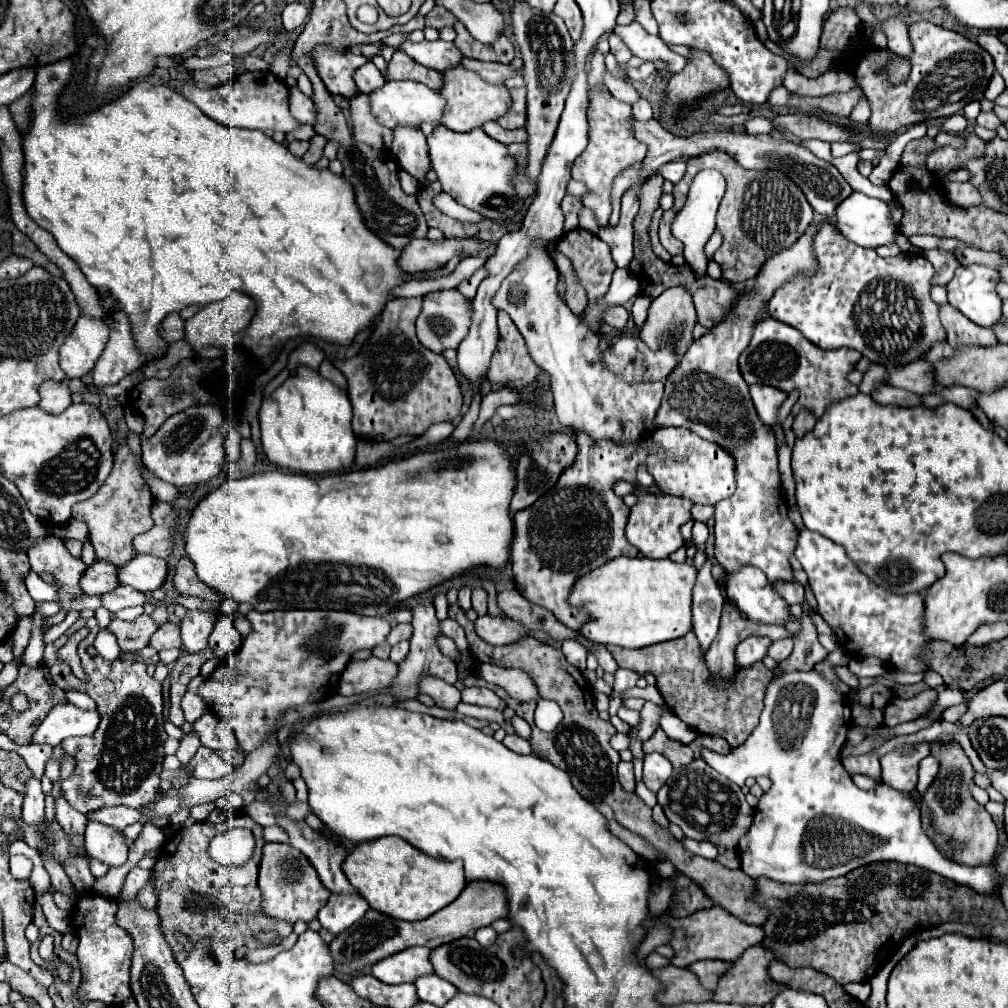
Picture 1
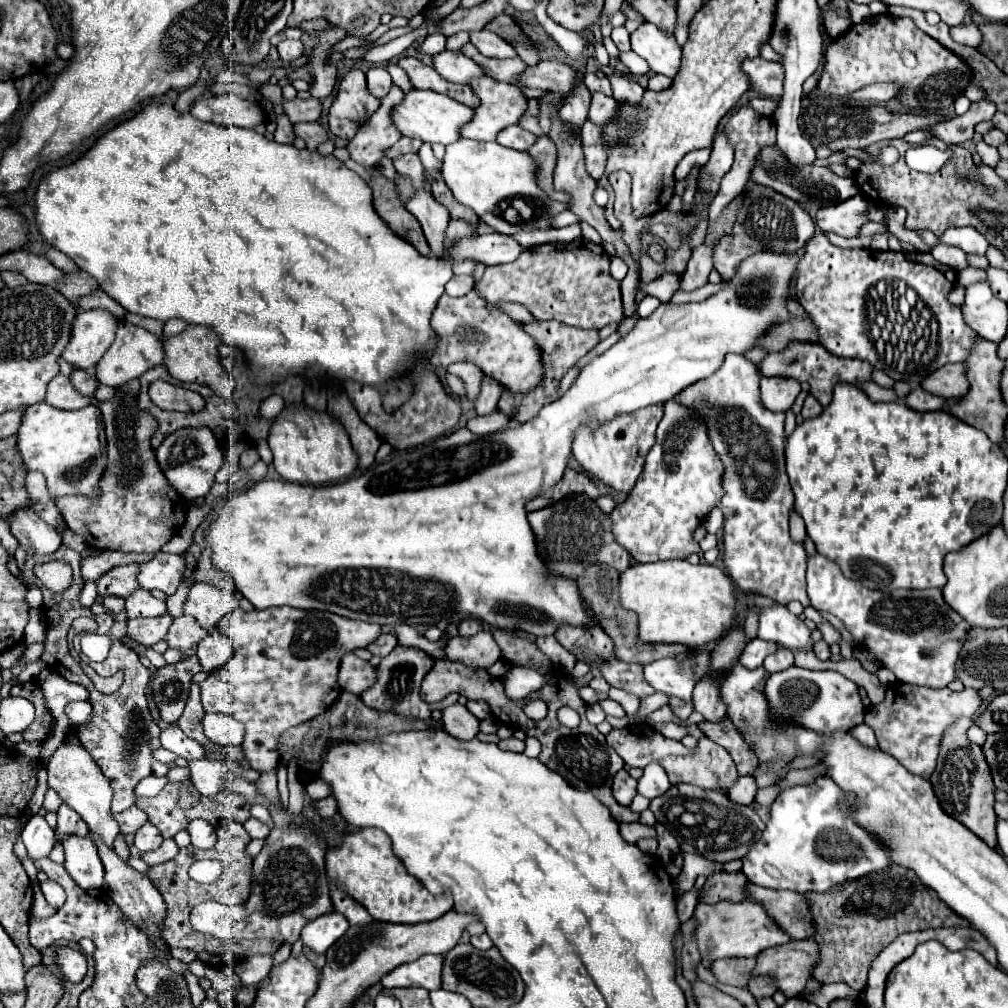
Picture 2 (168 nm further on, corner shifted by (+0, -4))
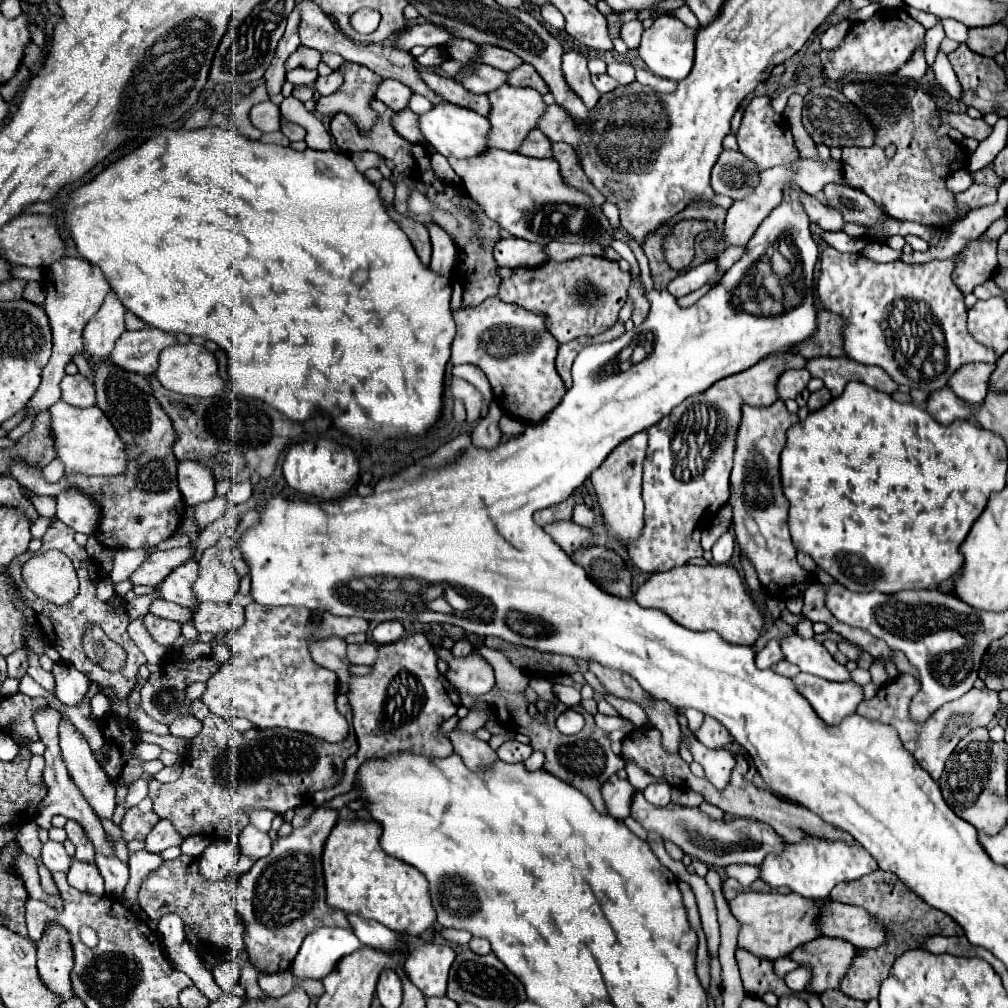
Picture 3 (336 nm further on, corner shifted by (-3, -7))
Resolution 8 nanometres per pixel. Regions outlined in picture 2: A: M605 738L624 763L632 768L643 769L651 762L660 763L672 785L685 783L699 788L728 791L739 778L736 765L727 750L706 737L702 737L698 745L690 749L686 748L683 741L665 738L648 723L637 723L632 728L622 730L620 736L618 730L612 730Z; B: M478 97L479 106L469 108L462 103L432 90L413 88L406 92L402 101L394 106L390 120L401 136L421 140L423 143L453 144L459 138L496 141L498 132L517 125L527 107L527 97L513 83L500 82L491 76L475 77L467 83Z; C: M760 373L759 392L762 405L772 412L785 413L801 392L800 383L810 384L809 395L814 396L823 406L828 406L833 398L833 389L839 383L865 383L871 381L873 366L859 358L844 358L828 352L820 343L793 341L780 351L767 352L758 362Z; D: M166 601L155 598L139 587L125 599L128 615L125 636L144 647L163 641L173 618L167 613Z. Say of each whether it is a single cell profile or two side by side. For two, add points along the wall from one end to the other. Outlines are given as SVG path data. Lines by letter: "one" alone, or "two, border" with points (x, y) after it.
A: one
B: two, border (474, 109), (471, 117), (458, 130), (461, 137)
C: two, border (761, 377), (780, 376), (795, 379), (799, 383)
D: two, border (166, 613), (157, 616), (139, 616), (128, 619)

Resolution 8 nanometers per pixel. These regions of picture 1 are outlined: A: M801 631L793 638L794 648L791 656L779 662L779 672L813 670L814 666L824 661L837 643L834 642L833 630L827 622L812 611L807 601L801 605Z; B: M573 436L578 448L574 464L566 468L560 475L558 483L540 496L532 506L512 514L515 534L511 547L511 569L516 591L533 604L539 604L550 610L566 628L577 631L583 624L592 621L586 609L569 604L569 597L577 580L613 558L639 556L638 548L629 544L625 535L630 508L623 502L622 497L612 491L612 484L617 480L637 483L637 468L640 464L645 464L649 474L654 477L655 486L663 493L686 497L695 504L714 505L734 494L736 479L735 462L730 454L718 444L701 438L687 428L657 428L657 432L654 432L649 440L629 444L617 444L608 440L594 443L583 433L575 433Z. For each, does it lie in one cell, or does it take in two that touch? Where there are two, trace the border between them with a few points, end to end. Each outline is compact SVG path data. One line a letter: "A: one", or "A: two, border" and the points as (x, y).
A: two, border (811, 610), (808, 615), (814, 626), (817, 640), (828, 653)
B: one

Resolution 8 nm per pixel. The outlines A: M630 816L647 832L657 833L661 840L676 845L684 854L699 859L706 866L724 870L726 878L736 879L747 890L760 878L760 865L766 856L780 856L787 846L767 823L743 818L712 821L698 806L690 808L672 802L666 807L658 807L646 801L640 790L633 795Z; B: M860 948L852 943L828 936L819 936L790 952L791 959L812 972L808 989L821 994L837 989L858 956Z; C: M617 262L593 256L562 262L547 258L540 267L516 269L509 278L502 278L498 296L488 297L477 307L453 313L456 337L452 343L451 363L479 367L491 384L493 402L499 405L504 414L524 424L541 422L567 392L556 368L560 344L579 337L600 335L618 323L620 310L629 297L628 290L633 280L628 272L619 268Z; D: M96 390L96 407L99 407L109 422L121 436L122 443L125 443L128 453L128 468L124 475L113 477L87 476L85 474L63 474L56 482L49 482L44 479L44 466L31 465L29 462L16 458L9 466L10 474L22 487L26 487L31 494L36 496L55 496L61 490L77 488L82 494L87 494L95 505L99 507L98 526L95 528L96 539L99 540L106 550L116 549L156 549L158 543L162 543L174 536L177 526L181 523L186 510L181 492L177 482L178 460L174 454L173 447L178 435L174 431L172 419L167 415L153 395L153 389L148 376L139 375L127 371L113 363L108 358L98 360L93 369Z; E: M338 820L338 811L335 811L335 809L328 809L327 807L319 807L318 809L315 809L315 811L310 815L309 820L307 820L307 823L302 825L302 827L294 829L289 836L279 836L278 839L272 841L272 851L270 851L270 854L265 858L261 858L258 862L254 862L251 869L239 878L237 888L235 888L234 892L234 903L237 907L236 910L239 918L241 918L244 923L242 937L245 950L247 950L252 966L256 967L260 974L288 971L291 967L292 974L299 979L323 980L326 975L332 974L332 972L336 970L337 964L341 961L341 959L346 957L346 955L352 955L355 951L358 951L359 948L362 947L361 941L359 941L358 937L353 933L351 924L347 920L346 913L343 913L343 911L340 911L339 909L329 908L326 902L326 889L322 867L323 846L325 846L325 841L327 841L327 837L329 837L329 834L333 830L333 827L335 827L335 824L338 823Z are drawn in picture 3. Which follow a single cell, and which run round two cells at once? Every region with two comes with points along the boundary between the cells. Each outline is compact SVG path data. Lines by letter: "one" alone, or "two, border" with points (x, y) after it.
A: two, border (759, 866), (734, 863), (724, 870)
B: one
C: two, border (498, 295), (505, 302), (540, 313), (545, 318), (546, 328), (560, 343)
D: one
E: two, border (351, 929), (338, 926), (315, 927), (304, 937), (291, 962), (291, 966)

